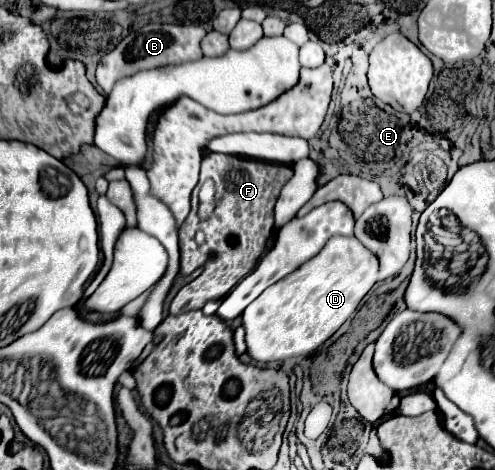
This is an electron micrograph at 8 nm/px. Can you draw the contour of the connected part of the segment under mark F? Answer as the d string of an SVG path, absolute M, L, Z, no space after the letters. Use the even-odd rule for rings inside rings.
M208 153L202 159L200 181L198 181L196 189L192 191L192 211L190 211L188 219L182 223L182 227L178 229L180 275L186 277L186 275L192 275L194 271L198 271L198 275L176 293L176 297L170 303L170 315L180 315L186 311L202 309L202 305L206 301L226 297L256 267L262 251L266 249L266 241L274 229L274 203L278 199L280 189L284 187L284 183L290 177L292 177L292 167L280 165L280 163L260 163L256 159L252 161L252 159L244 159L244 157L236 157L236 155L222 155L222 153ZM206 179L212 179L216 185L216 209L206 221L202 221L202 219L198 219L196 209L198 209L198 189ZM198 229L206 233L206 239L202 245L196 245L196 241L194 241L194 233Z

